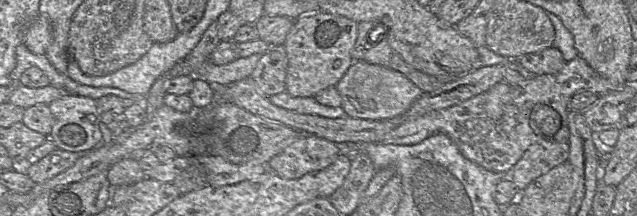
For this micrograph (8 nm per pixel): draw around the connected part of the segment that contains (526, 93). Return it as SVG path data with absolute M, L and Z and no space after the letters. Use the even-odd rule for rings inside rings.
M578 56L567 62L556 74L536 75L518 85L503 81L460 104L405 120L392 129L381 143L414 145L434 134L442 133L457 145L468 160L491 172L509 172L534 143L544 140L569 143L567 118L571 109L570 101L576 93L584 90L603 96L612 91L612 84ZM538 105L552 107L561 117L561 127L552 137L543 136L531 126L531 114Z

